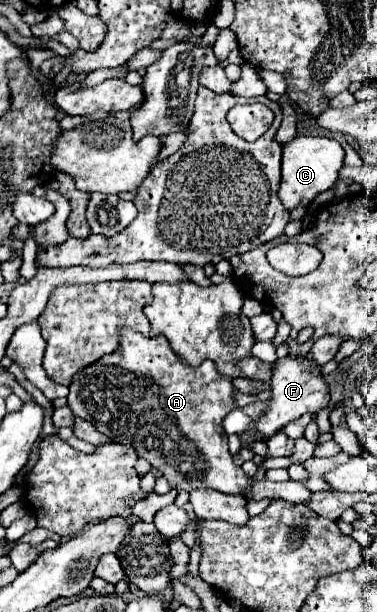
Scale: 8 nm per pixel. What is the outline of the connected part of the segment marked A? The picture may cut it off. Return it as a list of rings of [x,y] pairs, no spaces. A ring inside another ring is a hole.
[[[124,330],[116,354],[100,358],[98,362],[88,366],[88,370],[82,370],[80,374],[76,374],[76,378],[72,378],[68,406],[78,418],[94,424],[102,434],[108,434],[112,442],[126,444],[138,450],[140,458],[148,460],[156,470],[160,470],[174,490],[190,492],[196,488],[210,488],[222,494],[250,492],[250,500],[282,498],[288,502],[310,502],[312,492],[304,486],[304,482],[262,480],[254,484],[254,480],[248,478],[242,468],[232,462],[222,420],[232,408],[236,408],[232,396],[234,390],[236,388],[232,386],[232,380],[218,374],[216,366],[210,360],[202,362],[198,368],[186,366],[174,354],[166,338],[146,338],[132,330]]]

